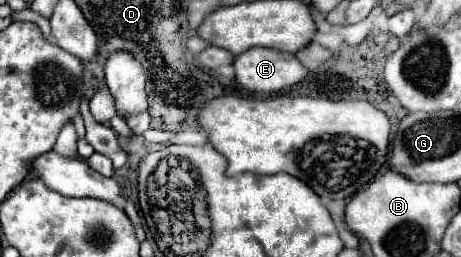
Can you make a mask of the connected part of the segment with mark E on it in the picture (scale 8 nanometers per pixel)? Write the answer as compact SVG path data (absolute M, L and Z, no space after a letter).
M253 47L237 55L233 67L235 81L251 93L283 91L301 83L309 73L295 55L263 47Z

